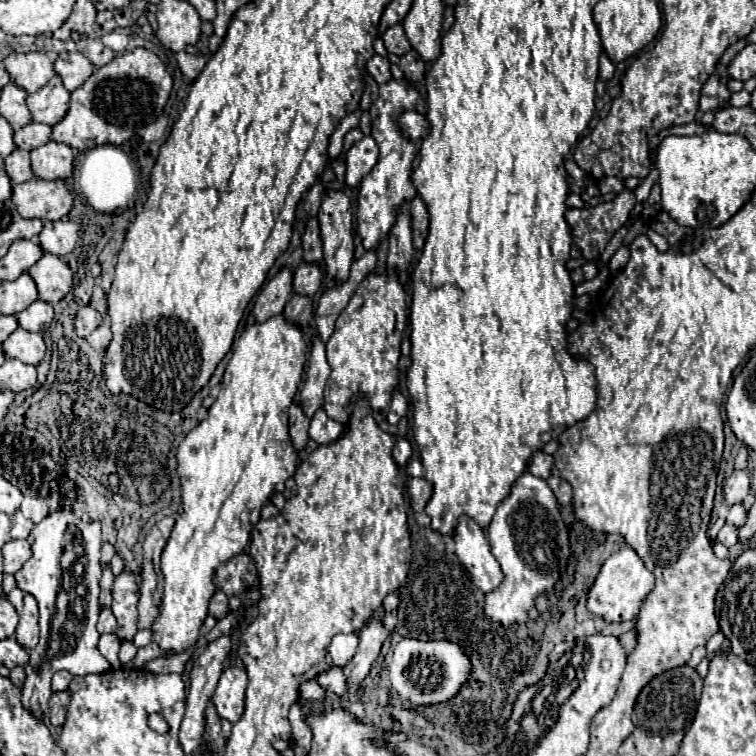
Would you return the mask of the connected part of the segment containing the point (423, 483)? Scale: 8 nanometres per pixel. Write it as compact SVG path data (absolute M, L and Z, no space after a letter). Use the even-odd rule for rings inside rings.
M410 479L408 493L410 493L410 505L414 511L416 523L422 527L428 527L430 517L424 513L424 507L426 507L428 499L432 497L432 485L426 479Z

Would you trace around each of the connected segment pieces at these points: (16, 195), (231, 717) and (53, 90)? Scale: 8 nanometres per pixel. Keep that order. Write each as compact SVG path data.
M30 179L12 187L12 203L24 219L58 221L68 215L72 195L64 181Z
M229 667L222 671L222 677L212 697L216 711L222 719L236 723L242 717L247 683L245 669Z
M54 75L42 89L28 95L26 103L36 123L56 125L68 111L70 93L64 89L62 79Z

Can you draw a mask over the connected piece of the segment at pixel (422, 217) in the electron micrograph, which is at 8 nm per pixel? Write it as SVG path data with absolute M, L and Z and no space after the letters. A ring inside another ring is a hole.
M416 195L410 201L410 215L412 215L412 237L414 237L414 247L422 249L426 235L428 235L428 211L424 201Z

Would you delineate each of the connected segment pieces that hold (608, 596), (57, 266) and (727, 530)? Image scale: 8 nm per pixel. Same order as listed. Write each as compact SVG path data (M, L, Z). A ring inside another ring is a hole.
M622 547L612 557L608 557L588 593L588 611L604 617L606 621L628 621L634 619L640 611L640 605L648 597L648 593L654 589L654 575L646 569L642 559L636 555L632 547Z
M44 253L42 259L28 269L28 275L38 287L38 295L46 303L58 303L72 289L72 271L66 261L52 253Z
M724 525L722 529L720 529L720 533L718 533L718 541L724 545L724 547L732 547L732 545L736 545L736 541L738 541L738 529L736 527L732 527L732 525Z

